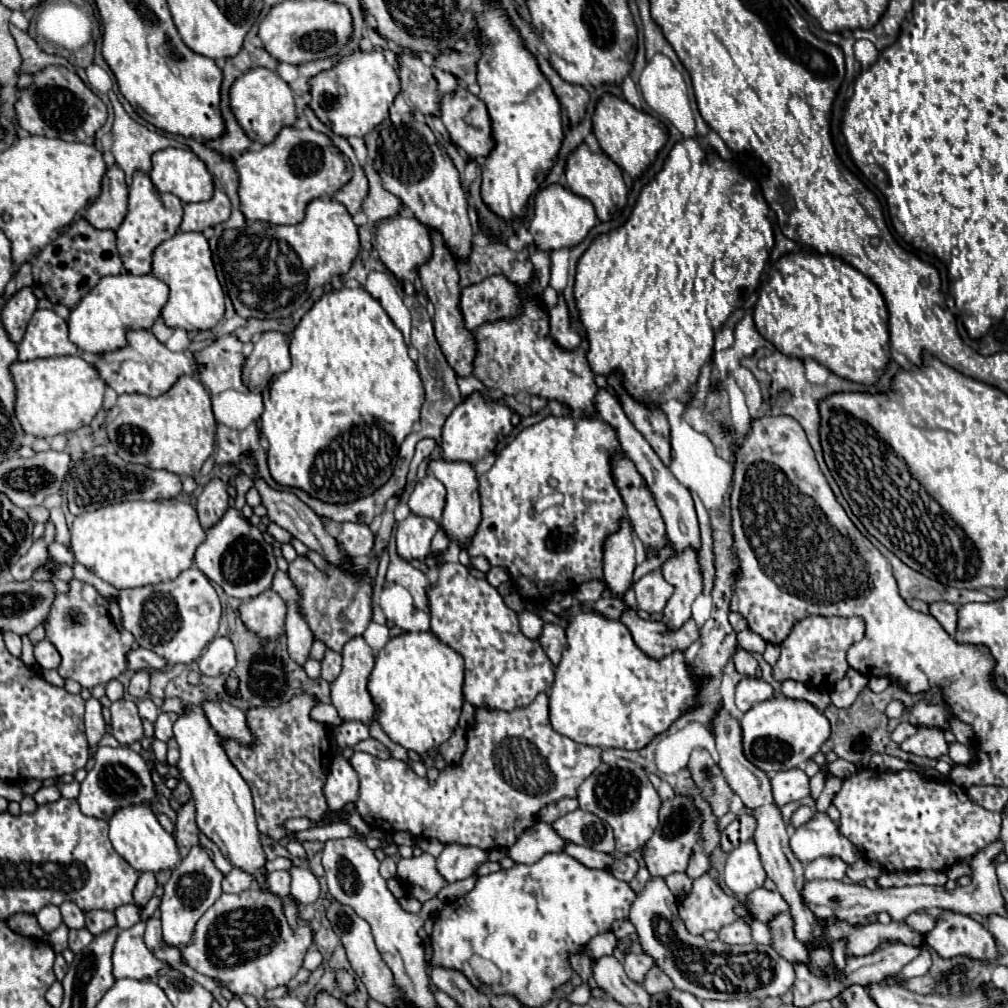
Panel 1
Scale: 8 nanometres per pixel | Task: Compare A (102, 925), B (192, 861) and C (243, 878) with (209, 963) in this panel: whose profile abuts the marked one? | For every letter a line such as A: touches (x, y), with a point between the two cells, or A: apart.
A: apart
B: touches (198, 920)
C: touches (238, 892)

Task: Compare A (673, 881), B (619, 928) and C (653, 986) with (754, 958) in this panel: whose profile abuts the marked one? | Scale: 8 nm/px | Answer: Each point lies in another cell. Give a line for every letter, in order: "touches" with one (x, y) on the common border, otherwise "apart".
A: touches (669, 889)
B: touches (633, 924)
C: touches (665, 973)

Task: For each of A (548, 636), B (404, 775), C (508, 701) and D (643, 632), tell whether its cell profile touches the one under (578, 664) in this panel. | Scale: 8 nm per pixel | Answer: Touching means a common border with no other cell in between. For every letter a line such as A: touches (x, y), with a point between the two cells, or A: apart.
A: touches (563, 647)
B: touches (564, 734)
C: touches (553, 679)
D: touches (641, 649)

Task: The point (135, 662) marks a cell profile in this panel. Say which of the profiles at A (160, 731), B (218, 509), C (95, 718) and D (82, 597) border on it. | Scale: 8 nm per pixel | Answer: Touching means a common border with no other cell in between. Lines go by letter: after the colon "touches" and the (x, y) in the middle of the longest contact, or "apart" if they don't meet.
A: apart
B: apart
C: apart
D: touches (126, 657)

